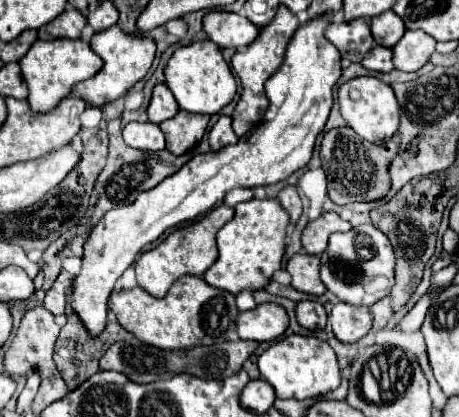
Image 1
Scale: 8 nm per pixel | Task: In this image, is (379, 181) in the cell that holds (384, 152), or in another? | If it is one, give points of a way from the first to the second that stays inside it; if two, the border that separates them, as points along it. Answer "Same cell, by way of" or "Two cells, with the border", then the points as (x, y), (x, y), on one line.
Same cell, by way of (380, 167)

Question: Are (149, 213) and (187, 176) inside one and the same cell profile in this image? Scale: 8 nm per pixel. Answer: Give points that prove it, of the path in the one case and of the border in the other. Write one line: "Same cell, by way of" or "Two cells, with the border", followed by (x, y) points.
Same cell, by way of (174, 201)

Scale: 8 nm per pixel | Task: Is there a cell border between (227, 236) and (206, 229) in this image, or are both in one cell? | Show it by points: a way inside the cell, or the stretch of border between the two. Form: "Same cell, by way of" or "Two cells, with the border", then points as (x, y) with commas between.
Two cells, with the border (203, 278), (204, 273), (218, 259), (219, 251), (216, 233), (232, 220), (234, 208)

